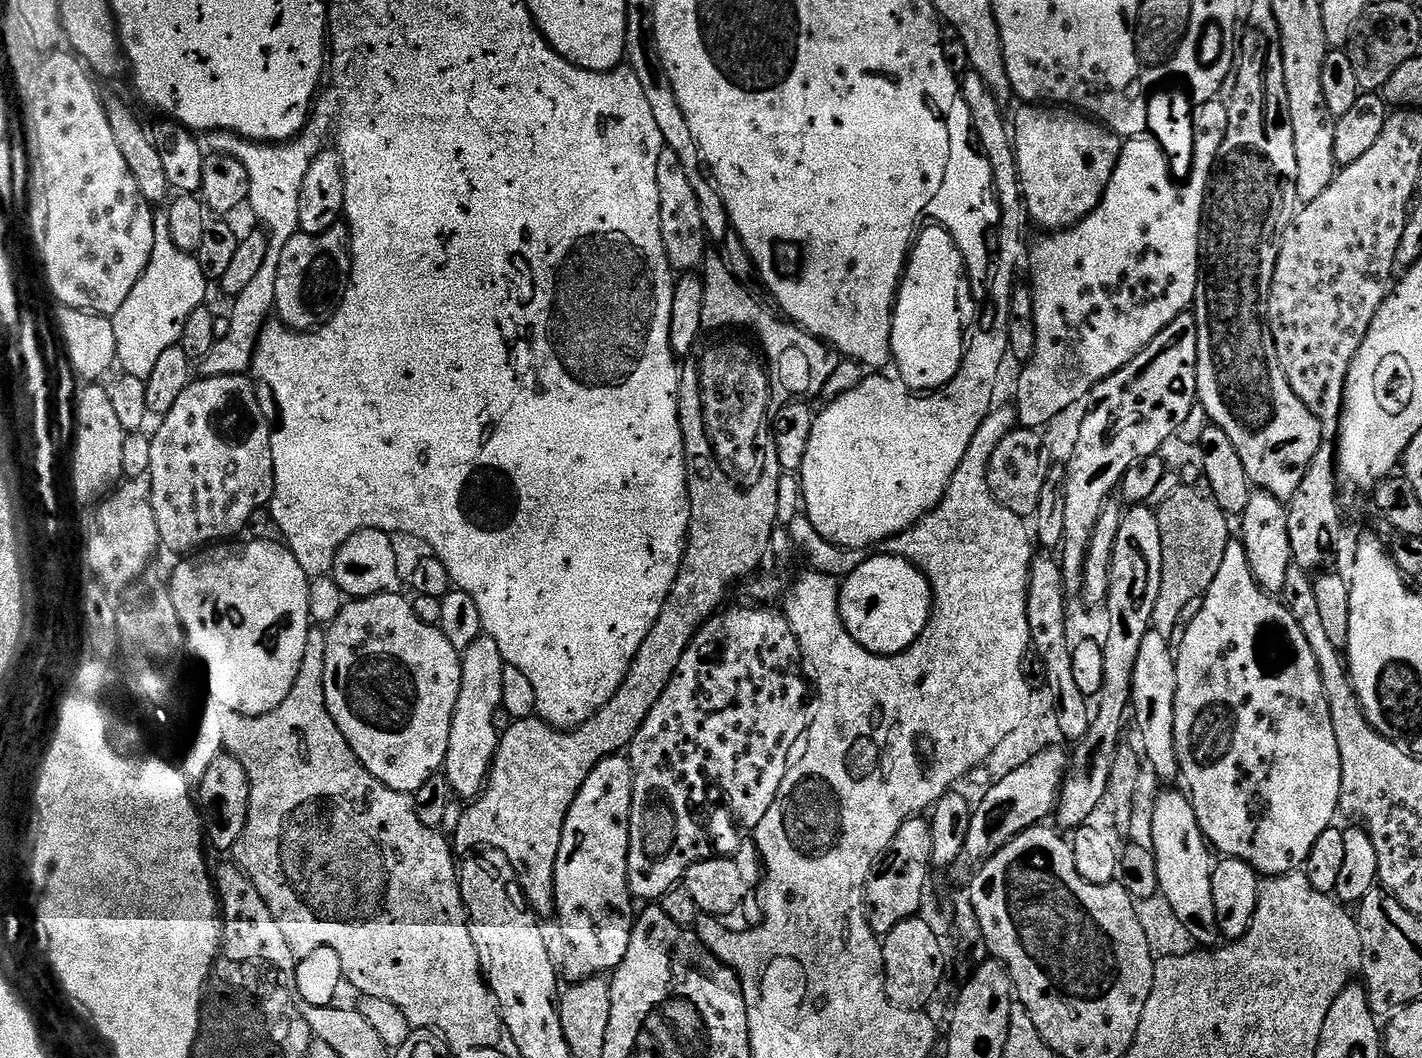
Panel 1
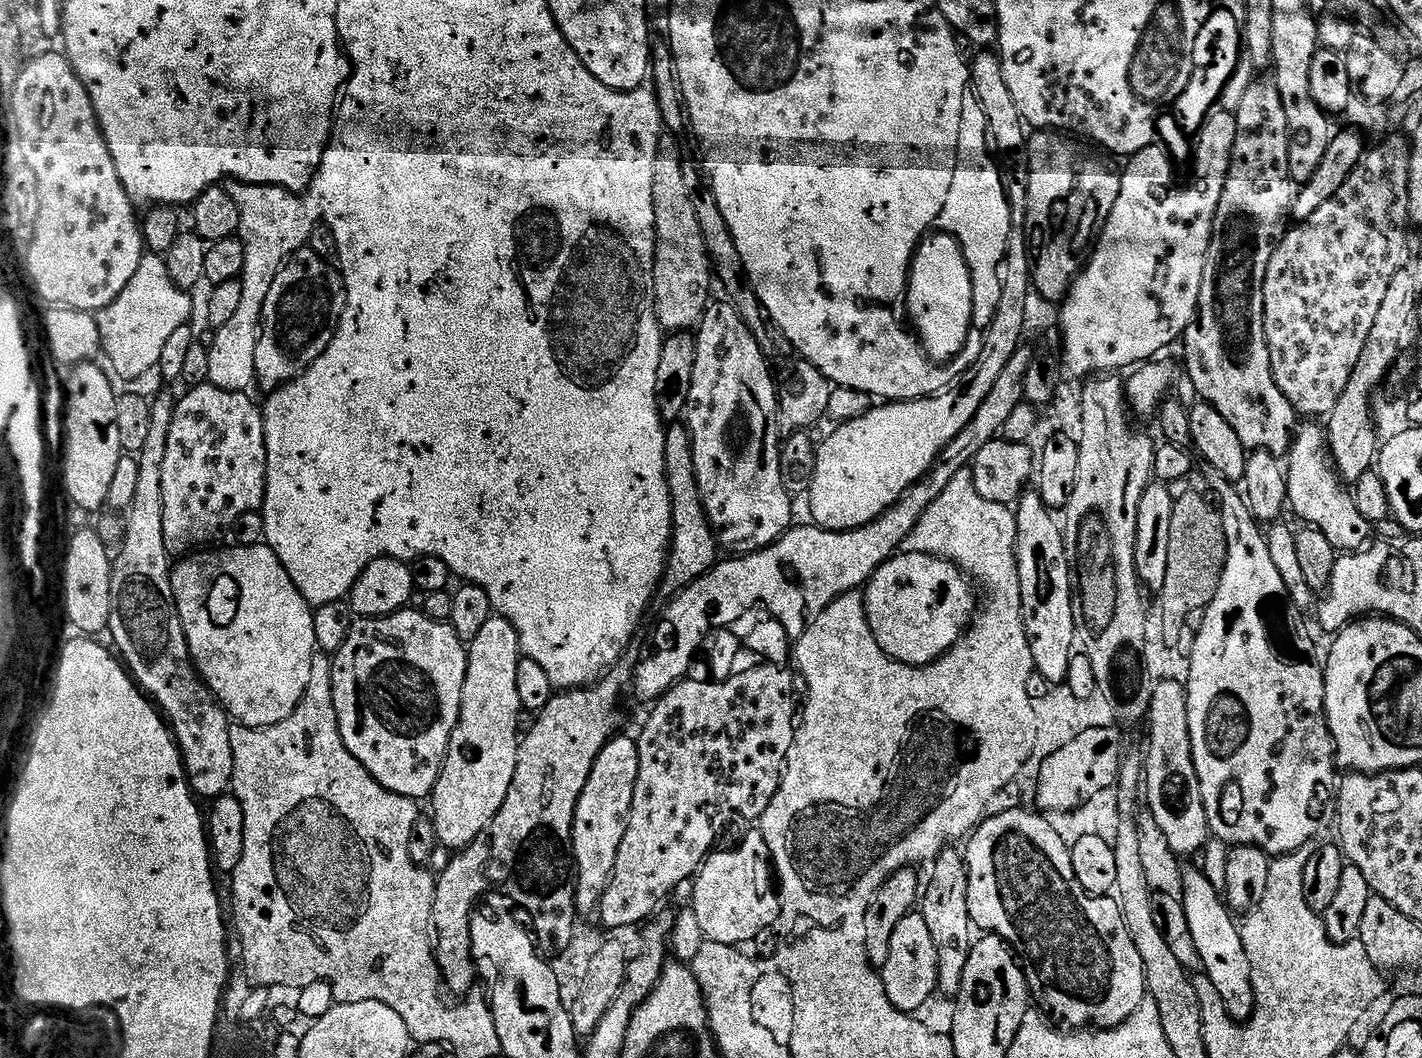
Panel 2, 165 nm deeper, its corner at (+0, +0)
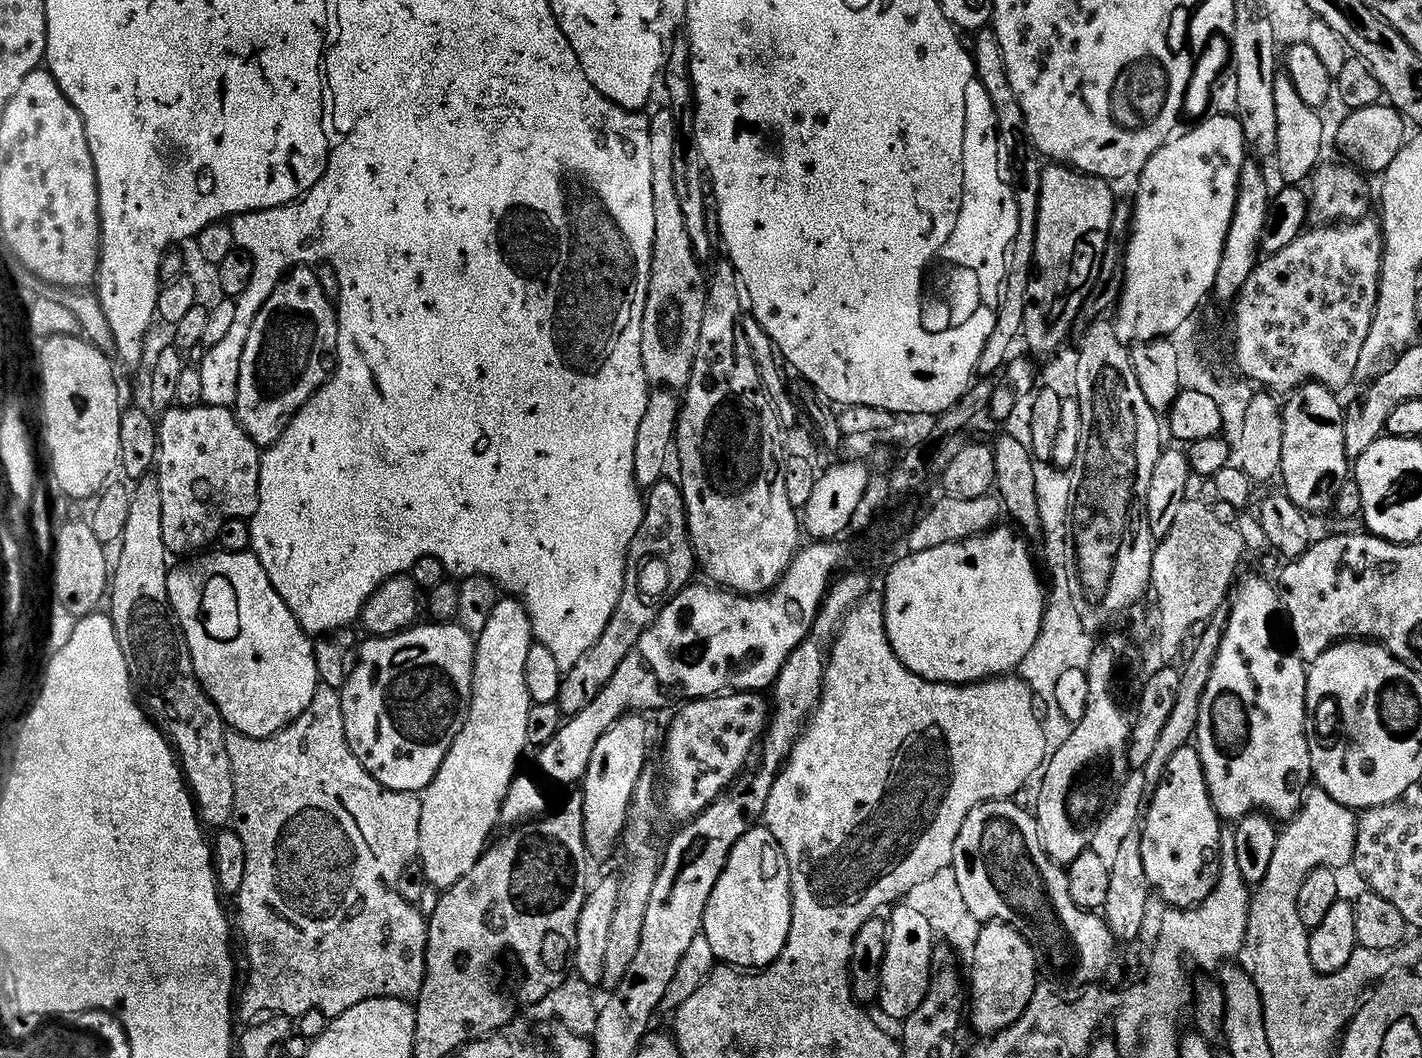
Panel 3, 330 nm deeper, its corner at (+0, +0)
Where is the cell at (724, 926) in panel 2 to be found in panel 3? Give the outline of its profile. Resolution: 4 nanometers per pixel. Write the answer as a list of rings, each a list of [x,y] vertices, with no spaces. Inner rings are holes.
[[[767,826],[750,829],[734,846],[706,906],[702,934],[716,960],[737,970],[769,968],[782,954],[792,929],[790,862]]]

